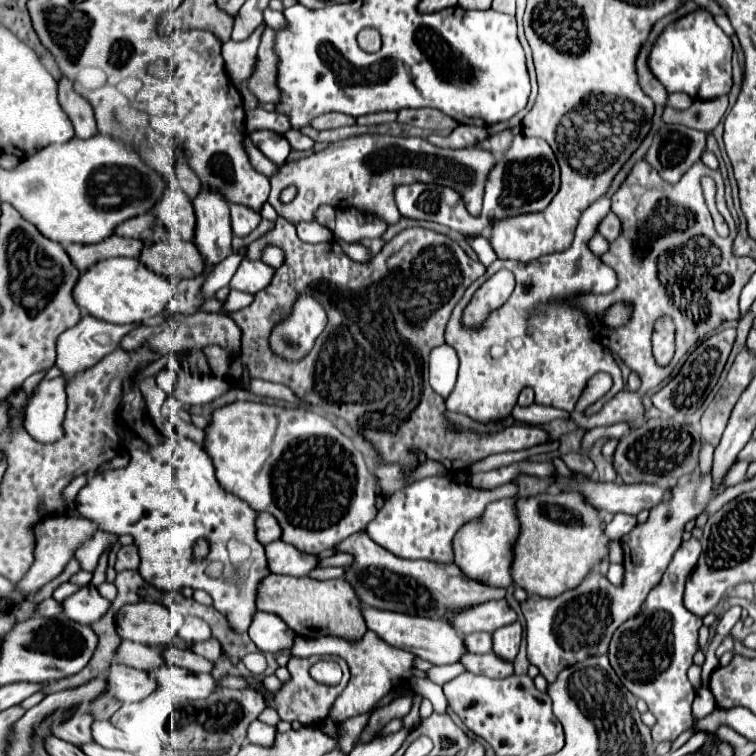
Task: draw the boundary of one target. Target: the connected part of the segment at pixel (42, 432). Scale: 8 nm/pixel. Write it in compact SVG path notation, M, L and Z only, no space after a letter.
M51 366L45 372L45 378L53 380L41 380L27 404L27 418L25 428L35 436L39 442L55 442L63 434L61 424L65 418L65 378L59 376L59 368Z

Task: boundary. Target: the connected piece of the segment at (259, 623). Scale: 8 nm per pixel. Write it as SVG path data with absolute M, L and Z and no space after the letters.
M255 612L249 626L249 638L261 652L273 654L277 650L291 648L295 632L291 632L283 620L279 620L279 616L269 612Z

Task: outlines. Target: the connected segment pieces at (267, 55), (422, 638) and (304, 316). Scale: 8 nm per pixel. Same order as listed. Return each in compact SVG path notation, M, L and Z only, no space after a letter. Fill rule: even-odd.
M273 28L263 30L257 54L257 66L247 82L251 94L263 104L265 102L275 104L275 100L279 100L279 90L275 88L275 52L271 52L273 36L275 36Z
M361 608L361 614L365 618L367 630L375 632L383 642L401 648L405 652L411 652L435 666L443 666L443 664L453 664L459 660L459 656L463 656L463 652L467 652L463 648L463 638L455 632L455 628L451 624L443 624L443 620L425 620L421 616L407 616L407 614L399 614L399 612L387 612L387 610L377 610L377 608Z
M305 292L297 296L291 310L291 314L273 328L269 344L277 356L297 362L311 352L317 336L325 330L327 312L321 306L321 302L317 302L311 294ZM283 338L295 340L297 348L287 346Z

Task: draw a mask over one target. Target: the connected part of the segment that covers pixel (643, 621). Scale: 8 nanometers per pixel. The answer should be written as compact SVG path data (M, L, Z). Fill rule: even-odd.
M691 538L679 546L673 554L671 564L663 580L649 592L637 616L621 624L609 644L609 662L623 686L635 696L647 702L649 712L657 718L651 728L655 742L673 742L681 732L693 726L691 702L695 690L687 680L687 670L693 664L693 654L699 650L697 632L701 628L701 618L683 608L683 590L687 576L699 560L701 542Z

